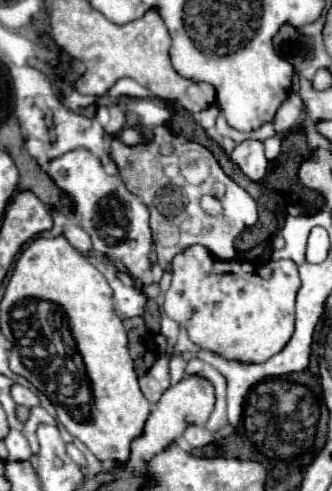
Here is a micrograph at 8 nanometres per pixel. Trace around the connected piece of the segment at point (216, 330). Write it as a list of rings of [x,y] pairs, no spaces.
[[[200,245],[174,257],[172,263],[172,285],[166,293],[164,311],[170,319],[178,321],[188,329],[190,339],[202,349],[216,351],[226,359],[240,359],[248,363],[262,363],[276,355],[294,331],[294,301],[301,286],[297,265],[291,260],[268,261],[264,265],[252,263],[226,263],[212,259]]]

